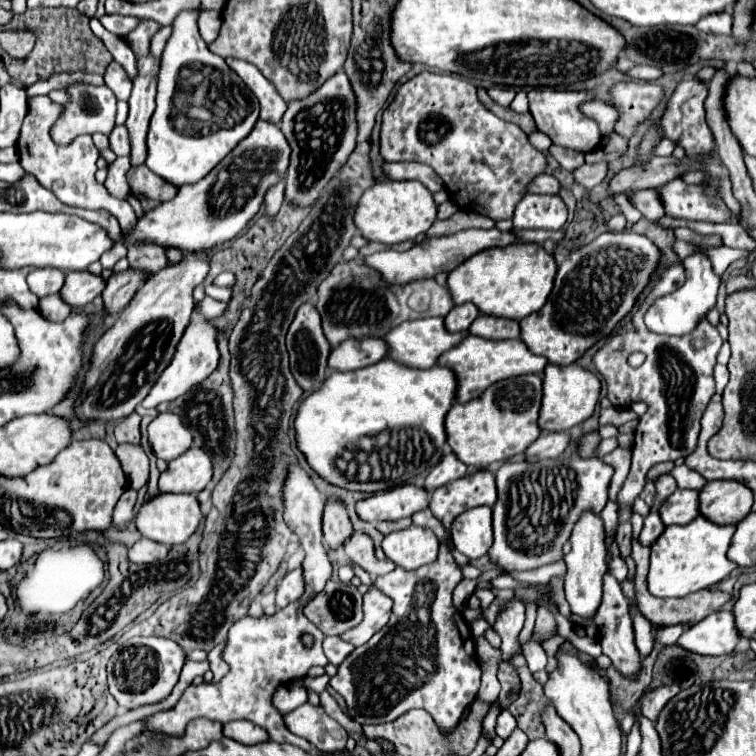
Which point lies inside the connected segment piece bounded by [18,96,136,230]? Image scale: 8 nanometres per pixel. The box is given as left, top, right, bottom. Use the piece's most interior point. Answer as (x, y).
(68, 171)

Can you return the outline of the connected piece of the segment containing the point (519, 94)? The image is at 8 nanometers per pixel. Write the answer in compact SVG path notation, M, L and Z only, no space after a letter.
M521 89L516 92L516 96L512 101L510 108L517 113L526 113L529 111L529 102L525 90Z

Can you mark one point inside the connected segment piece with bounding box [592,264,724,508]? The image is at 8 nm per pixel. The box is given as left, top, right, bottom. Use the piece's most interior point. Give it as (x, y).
(676, 381)

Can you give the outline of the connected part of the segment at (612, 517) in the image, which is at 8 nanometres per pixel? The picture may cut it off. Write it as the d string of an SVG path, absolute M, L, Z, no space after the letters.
M608 500L608 504L604 506L604 510L600 512L600 516L602 516L602 520L604 520L604 528L606 528L606 534L612 534L614 530L616 530L616 510L618 510L618 506L616 506L616 502L612 502L612 500Z

